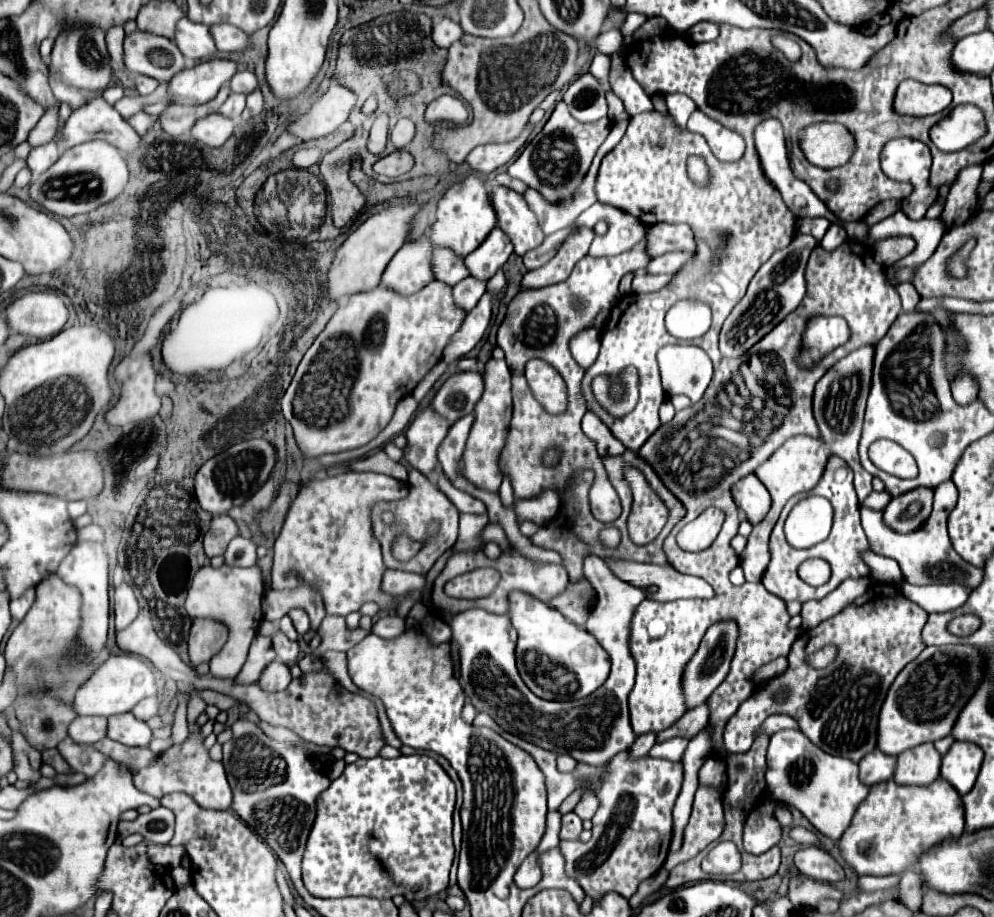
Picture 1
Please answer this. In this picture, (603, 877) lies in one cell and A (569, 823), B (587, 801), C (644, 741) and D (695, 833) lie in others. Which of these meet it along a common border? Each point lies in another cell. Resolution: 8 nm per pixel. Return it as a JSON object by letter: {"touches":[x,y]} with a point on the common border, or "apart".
{"A":{"touches":[570,840]},"B":{"touches":[598,804]},"C":{"touches":[634,759]},"D":{"touches":[665,859]}}

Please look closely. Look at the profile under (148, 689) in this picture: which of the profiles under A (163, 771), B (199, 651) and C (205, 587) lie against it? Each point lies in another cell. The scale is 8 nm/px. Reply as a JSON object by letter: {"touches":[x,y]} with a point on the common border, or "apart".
{"A":"apart","B":"apart","C":"apart"}

